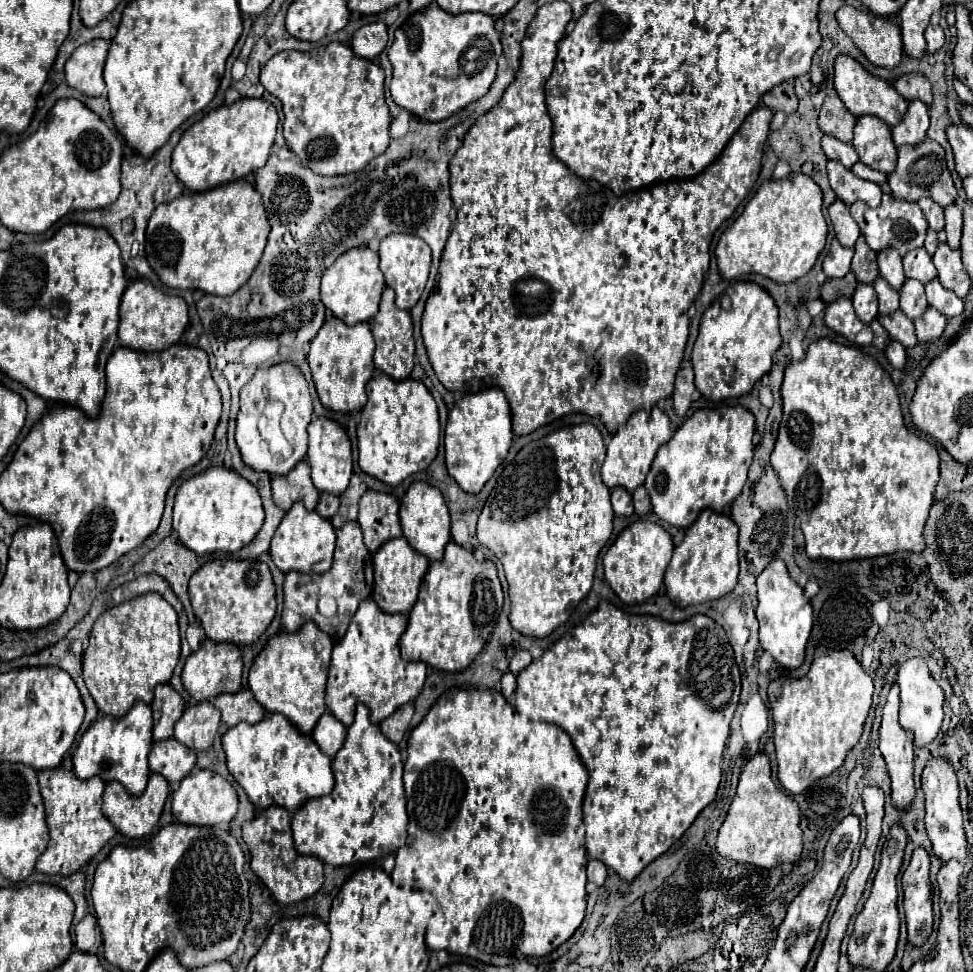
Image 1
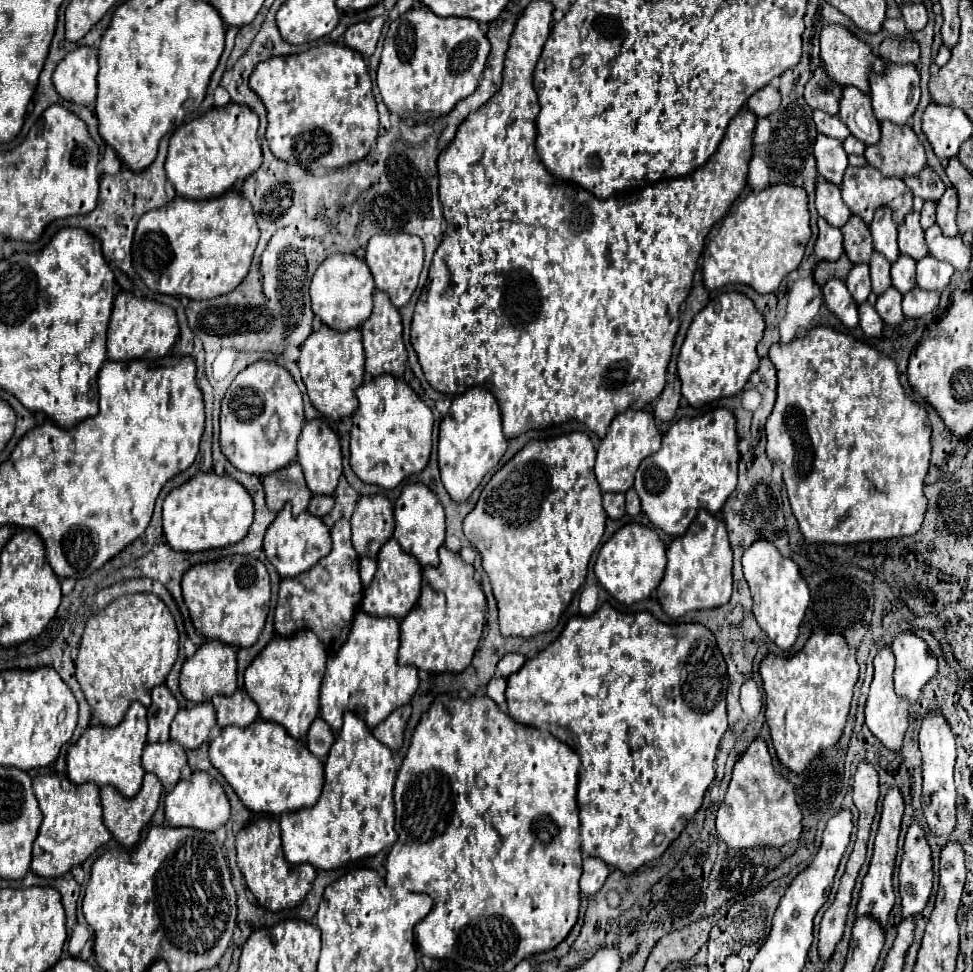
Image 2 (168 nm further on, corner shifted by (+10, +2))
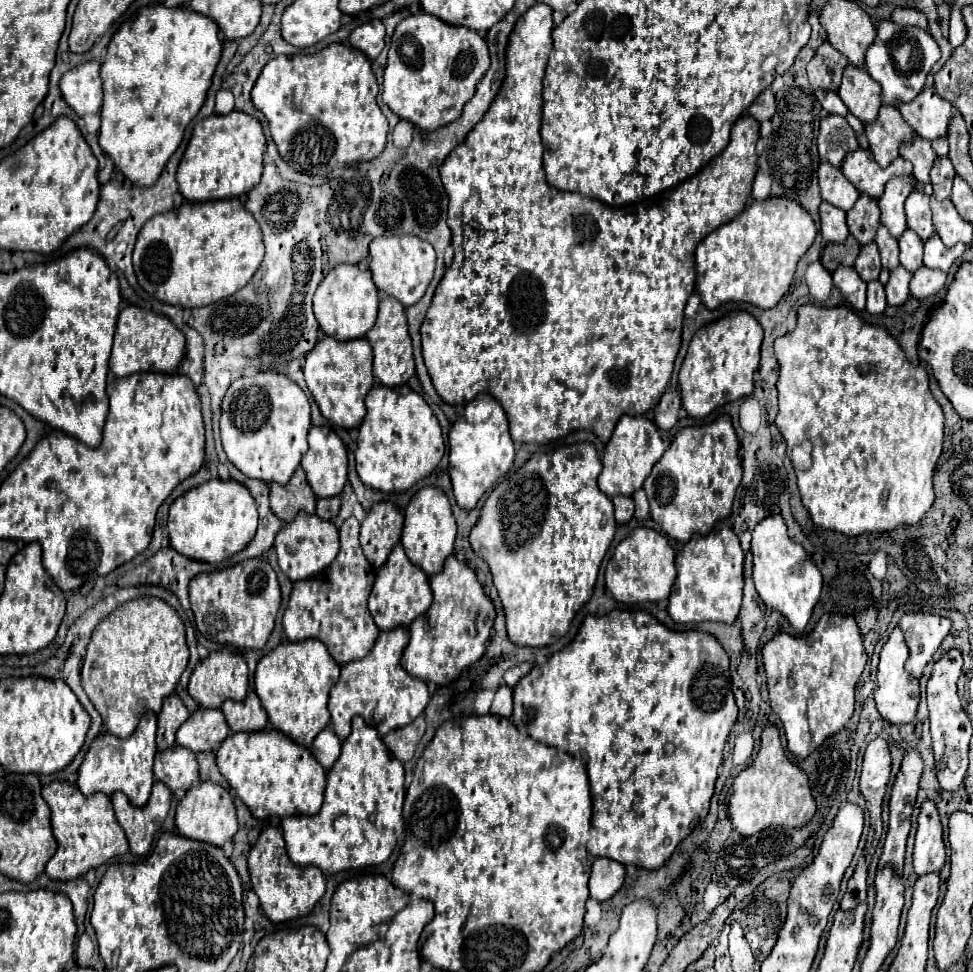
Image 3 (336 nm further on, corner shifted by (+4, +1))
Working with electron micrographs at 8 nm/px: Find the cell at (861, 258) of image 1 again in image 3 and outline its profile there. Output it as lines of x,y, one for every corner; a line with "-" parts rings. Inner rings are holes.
860,193
854,207
848,211
850,233
860,241
860,245
864,245
876,237
878,223
880,223
878,201
872,201
872,197
864,197
864,193

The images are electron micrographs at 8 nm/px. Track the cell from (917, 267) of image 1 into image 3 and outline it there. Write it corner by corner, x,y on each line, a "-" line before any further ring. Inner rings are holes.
914,189
910,197
906,199
906,217
908,217
908,227
914,229
924,241
934,233
932,225
932,211
928,205
928,195
924,195
922,189

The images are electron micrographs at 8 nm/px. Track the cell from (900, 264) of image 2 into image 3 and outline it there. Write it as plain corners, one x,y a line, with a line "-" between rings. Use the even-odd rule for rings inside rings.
906,229
900,237
900,263
908,271
916,271
922,265
922,241
916,235
916,231

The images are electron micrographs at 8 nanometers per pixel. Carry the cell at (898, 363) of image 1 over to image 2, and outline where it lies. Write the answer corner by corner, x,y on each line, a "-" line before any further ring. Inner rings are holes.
864,302
858,308
858,312
860,312
860,328
864,330
864,334
870,338
880,338
884,332
884,324
882,324
880,316
876,314
876,310

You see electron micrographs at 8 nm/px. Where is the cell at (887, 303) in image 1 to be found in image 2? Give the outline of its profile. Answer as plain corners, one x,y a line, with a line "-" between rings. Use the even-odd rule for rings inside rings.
874,252
870,260
870,278
872,278
872,292
876,296
882,296
890,288
890,262

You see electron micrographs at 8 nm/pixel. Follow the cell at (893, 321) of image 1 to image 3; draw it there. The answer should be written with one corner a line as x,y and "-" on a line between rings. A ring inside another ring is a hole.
898,265
896,269
892,269
890,279
888,279
888,283
886,283
886,297
888,297
888,303
890,303
892,307
902,305
902,303
908,299
908,295
910,295
910,291
908,291
910,277
912,277
912,275
910,275
908,269
904,269
902,265

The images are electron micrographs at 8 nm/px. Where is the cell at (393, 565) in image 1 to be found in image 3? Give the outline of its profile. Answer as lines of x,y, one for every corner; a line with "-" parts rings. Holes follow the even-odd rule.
398,543
392,549
388,561
378,569
376,583
368,597
368,611
370,611
376,627
380,631
408,627
416,617
426,613
430,603
432,603
432,593
430,593
430,585
428,585
428,575
420,567
412,565
412,561
408,561
404,547

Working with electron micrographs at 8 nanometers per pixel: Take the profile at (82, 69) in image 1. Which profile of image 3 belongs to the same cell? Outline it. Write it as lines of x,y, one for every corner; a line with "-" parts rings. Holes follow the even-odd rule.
86,61
64,73
60,79
62,99
72,107
80,117
88,113
98,113
102,107
102,79
100,63

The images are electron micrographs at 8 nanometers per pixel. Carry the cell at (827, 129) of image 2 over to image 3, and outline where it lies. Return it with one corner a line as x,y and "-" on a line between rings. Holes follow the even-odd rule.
816,89
814,95
816,95
816,99
820,101
820,105
824,107
826,113
834,113
834,115
846,117
848,107
844,105
844,101
840,101
840,95
838,93
832,93
828,89

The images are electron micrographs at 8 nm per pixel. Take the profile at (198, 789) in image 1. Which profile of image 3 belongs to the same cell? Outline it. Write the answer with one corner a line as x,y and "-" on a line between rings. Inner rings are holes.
200,781
200,783
192,785
176,807
176,831
188,839
224,847
224,843
232,841
238,831
236,807
234,807
230,793
212,781

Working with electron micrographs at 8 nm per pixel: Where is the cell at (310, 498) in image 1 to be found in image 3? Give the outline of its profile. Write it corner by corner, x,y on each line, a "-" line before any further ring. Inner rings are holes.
296,469
292,479
286,485
270,485
270,509
282,521
292,521
300,511
314,515
316,495
312,493
304,469

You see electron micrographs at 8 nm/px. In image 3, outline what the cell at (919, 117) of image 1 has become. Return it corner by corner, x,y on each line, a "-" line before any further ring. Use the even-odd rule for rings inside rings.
880,19
876,23
876,39
872,49
866,53
866,71
882,85
882,103
896,105
898,101
912,101
920,89
924,87
926,75
930,73
932,65
940,59
940,47
930,35
928,29
908,27
900,29
890,19

